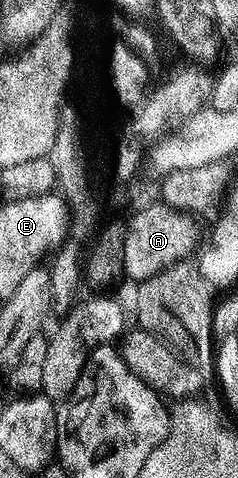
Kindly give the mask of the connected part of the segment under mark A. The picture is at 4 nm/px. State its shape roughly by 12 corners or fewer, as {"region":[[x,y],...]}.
{"region":[[157,200],[124,231],[124,274],[145,282],[191,259],[191,213]]}

